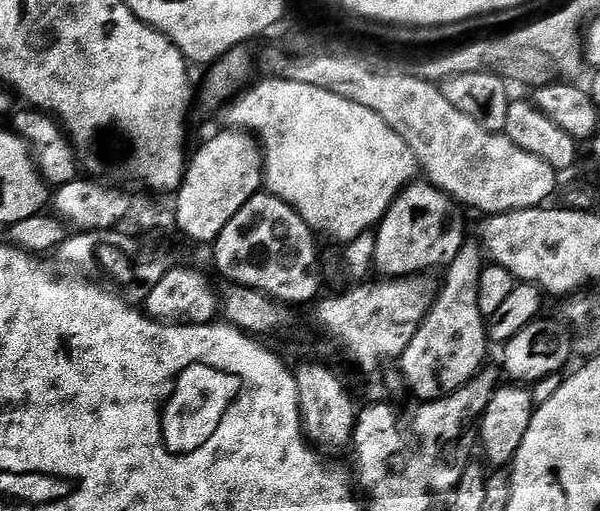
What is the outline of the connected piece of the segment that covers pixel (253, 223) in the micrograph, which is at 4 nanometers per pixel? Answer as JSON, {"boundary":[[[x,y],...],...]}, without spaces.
{"boundary":[[[259,192],[248,200],[248,204],[244,204],[244,208],[240,208],[240,212],[236,212],[236,216],[232,216],[232,220],[228,220],[228,224],[224,224],[224,232],[220,232],[212,244],[212,250],[214,262],[227,283],[256,288],[269,298],[298,308],[301,302],[313,303],[319,297],[318,289],[322,286],[322,266],[318,263],[318,246],[314,241],[314,231],[291,206],[268,192]]]}

